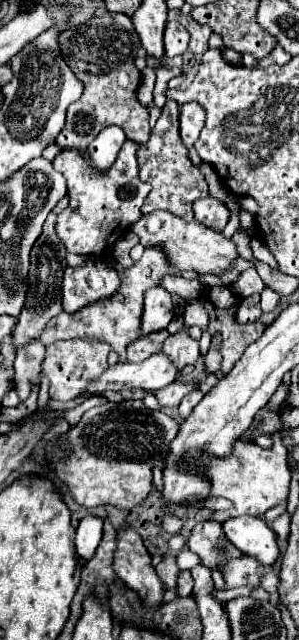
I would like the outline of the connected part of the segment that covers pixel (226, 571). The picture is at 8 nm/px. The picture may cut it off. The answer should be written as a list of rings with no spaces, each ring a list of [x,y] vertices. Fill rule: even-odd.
[[[244,555],[240,559],[234,559],[232,563],[226,563],[220,573],[228,589],[242,587],[242,585],[254,589],[260,585],[260,575],[266,573],[266,569],[260,563],[256,563],[256,559]]]

